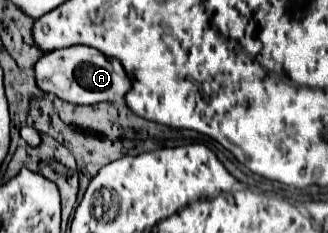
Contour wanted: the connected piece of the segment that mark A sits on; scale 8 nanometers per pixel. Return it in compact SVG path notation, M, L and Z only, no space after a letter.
M70 46L70 48L46 52L38 60L34 74L36 74L38 86L46 94L54 94L72 104L122 102L132 84L126 70L120 66L120 60L108 58L96 48L88 48L88 46Z

